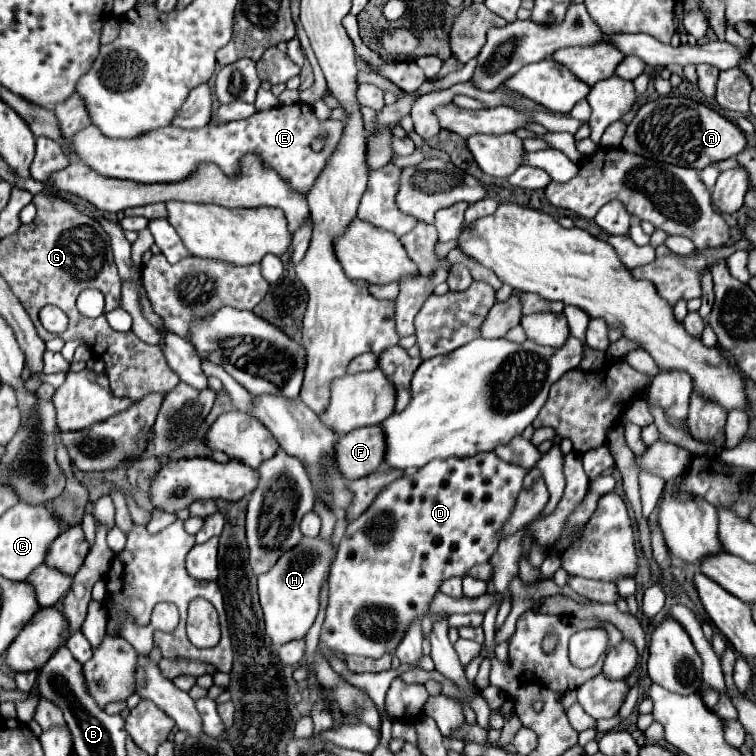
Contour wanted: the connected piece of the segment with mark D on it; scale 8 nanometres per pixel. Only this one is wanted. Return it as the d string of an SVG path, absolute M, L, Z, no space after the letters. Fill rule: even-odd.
M477 452L471 458L463 458L463 460L431 460L427 466L419 468L413 474L407 474L399 480L395 480L393 484L389 484L379 496L377 500L371 504L371 508L367 508L357 520L353 520L347 530L345 536L341 538L341 544L337 548L337 556L331 564L331 574L329 574L329 604L327 604L327 616L325 616L325 624L321 630L321 642L325 646L329 646L333 652L337 654L355 654L355 656L369 656L369 658L379 658L387 652L395 652L399 640L403 638L405 630L409 628L409 622L417 616L427 614L427 606L429 600L433 598L433 594L439 590L439 584L451 576L465 576L465 572L479 564L479 562L487 562L489 556L495 552L499 538L497 532L501 530L501 526L505 524L505 520L509 518L515 498L521 490L523 478L527 474L527 468L515 466L515 464L507 464L501 458L497 458L495 452Z

